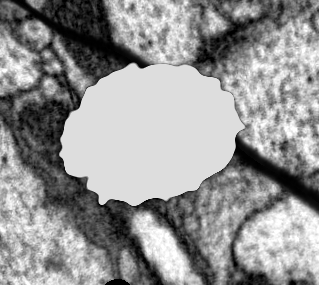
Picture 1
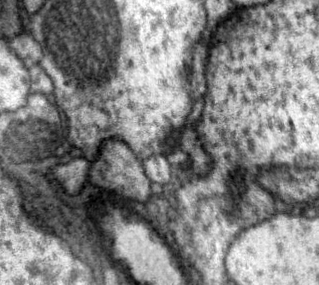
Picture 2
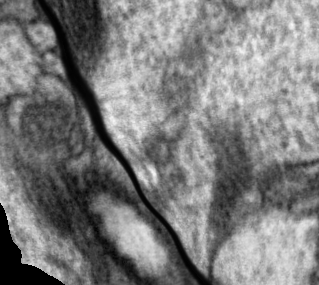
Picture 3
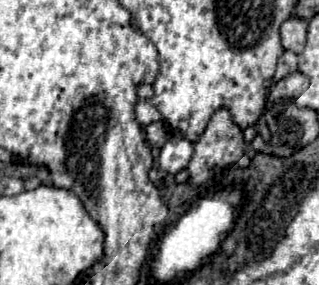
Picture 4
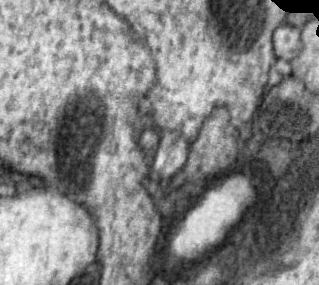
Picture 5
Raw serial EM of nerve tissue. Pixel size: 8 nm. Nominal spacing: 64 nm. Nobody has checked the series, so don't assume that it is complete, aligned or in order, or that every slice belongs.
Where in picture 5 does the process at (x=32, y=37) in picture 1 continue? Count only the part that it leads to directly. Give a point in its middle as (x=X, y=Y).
(x=286, y=42)

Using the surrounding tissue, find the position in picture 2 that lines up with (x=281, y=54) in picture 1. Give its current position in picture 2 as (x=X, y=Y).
(x=284, y=42)

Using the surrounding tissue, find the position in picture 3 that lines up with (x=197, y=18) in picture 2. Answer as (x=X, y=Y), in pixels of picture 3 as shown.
(x=195, y=25)

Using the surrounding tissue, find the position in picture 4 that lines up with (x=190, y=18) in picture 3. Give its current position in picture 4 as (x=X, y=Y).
(x=129, y=6)

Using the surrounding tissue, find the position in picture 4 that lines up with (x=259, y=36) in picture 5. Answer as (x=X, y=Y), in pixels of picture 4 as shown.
(x=267, y=28)

